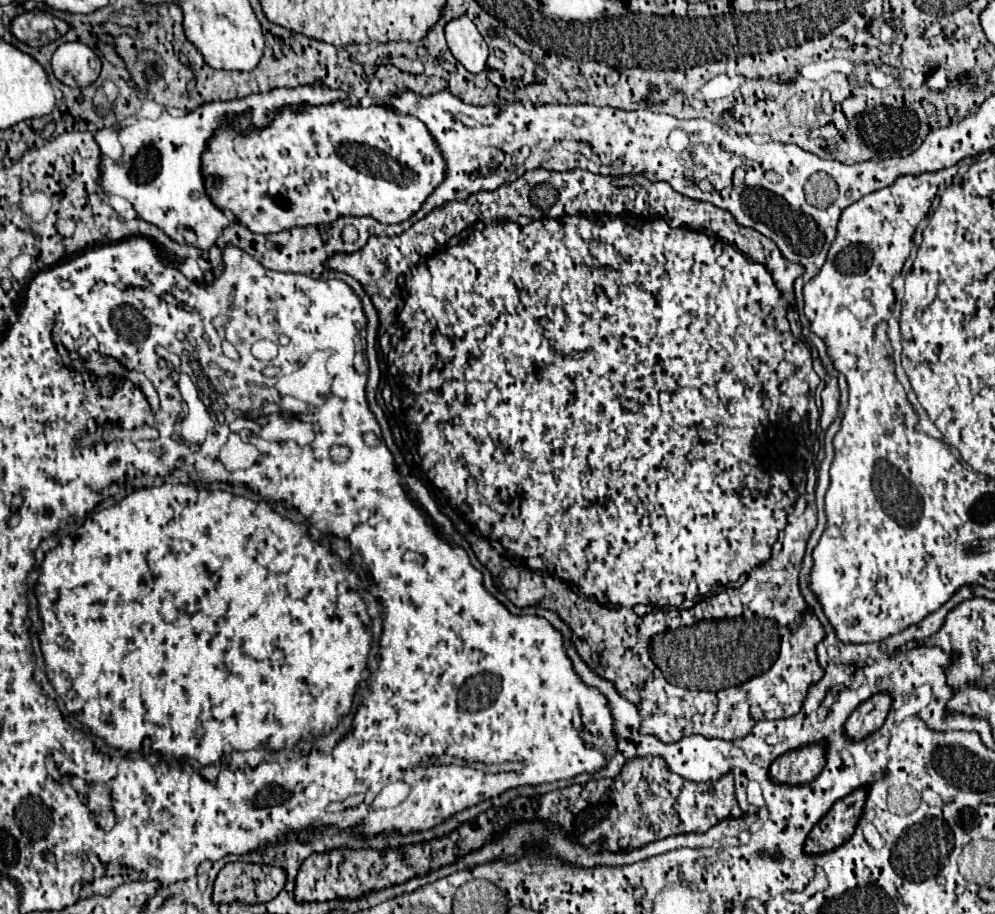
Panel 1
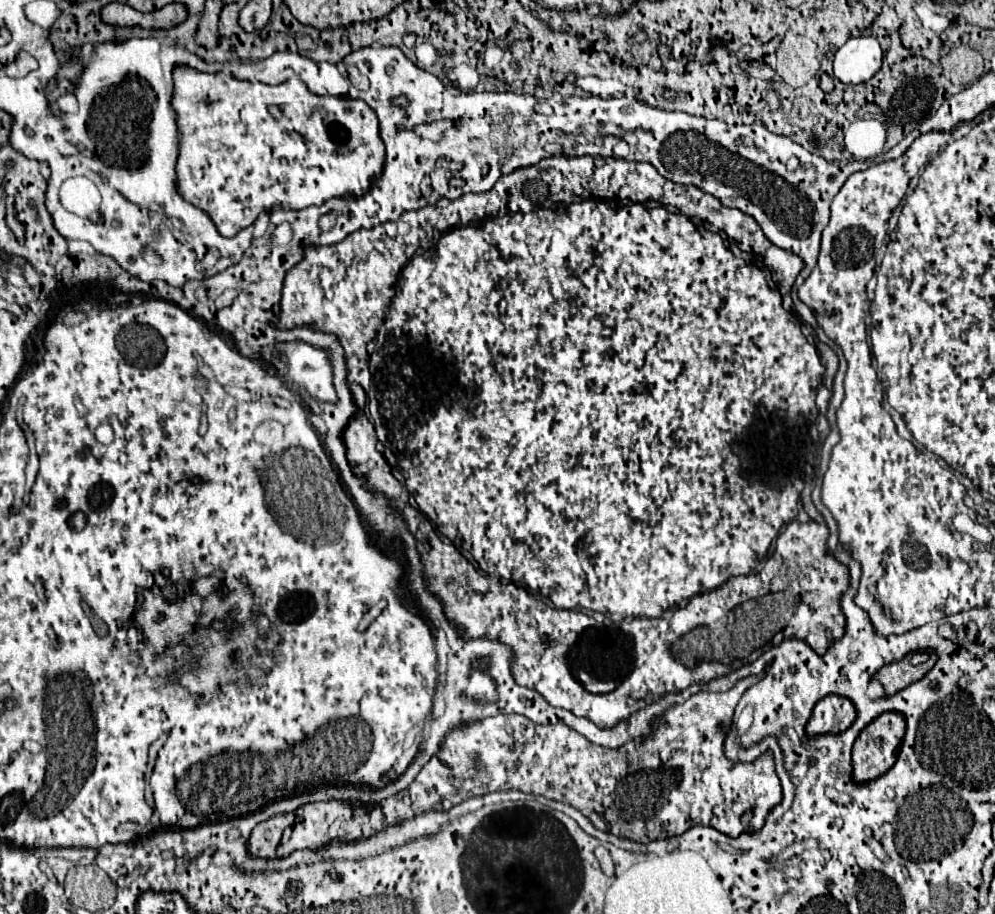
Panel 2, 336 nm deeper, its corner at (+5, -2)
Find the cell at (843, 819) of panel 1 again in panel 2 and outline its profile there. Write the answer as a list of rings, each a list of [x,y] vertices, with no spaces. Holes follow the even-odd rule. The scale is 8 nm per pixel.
[[[899,713],[881,715],[859,733],[853,745],[853,781],[857,785],[869,783],[893,767],[905,735],[901,717]]]

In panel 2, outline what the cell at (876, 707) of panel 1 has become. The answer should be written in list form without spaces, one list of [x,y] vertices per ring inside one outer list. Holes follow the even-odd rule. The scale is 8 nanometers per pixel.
[[[929,651],[927,659],[925,661],[919,661],[917,665],[913,665],[913,653],[903,657],[899,663],[891,663],[891,665],[885,665],[881,671],[875,673],[875,681],[879,681],[885,689],[885,695],[895,695],[899,693],[901,689],[909,687],[911,683],[923,679],[927,675],[927,671],[935,665],[937,661],[937,655],[933,651]]]

